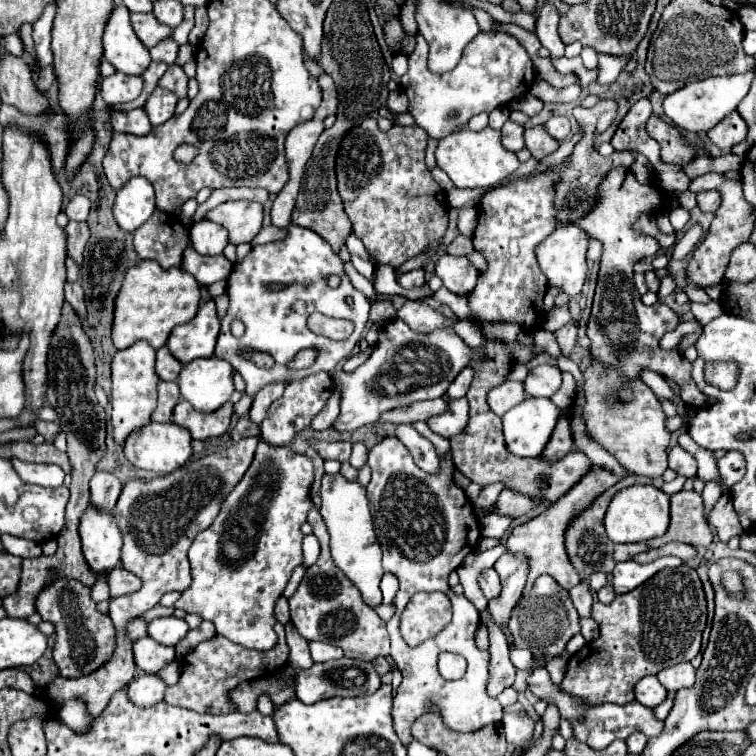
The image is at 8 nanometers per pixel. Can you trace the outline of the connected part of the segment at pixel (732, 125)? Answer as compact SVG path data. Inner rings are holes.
M734 110L724 118L724 122L716 124L712 130L708 130L708 138L722 150L728 152L734 144L742 142L746 138L746 122L740 118L740 114Z

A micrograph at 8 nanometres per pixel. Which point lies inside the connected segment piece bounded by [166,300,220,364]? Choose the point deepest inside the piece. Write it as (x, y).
(197, 339)

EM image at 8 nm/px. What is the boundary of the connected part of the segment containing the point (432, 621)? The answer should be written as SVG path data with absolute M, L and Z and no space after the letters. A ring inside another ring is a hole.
M418 592L414 596L418 604L418 644L422 644L424 640L438 636L450 624L452 612L448 596L442 592ZM426 604L432 604L432 608L428 608Z

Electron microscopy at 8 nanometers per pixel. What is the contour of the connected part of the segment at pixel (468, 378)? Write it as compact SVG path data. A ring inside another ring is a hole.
M468 368L468 370L464 370L464 374L460 374L460 378L456 378L456 382L452 382L452 386L448 388L448 396L450 398L464 398L466 396L466 392L470 390L470 384L472 384L472 380L474 380L474 370L472 368Z

